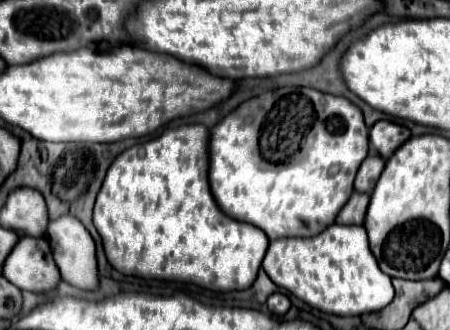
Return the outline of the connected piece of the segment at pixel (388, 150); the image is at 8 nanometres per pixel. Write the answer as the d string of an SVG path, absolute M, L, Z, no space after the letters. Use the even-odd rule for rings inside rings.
M380 120L370 128L370 144L382 156L390 158L398 146L410 138L410 130L388 120Z

